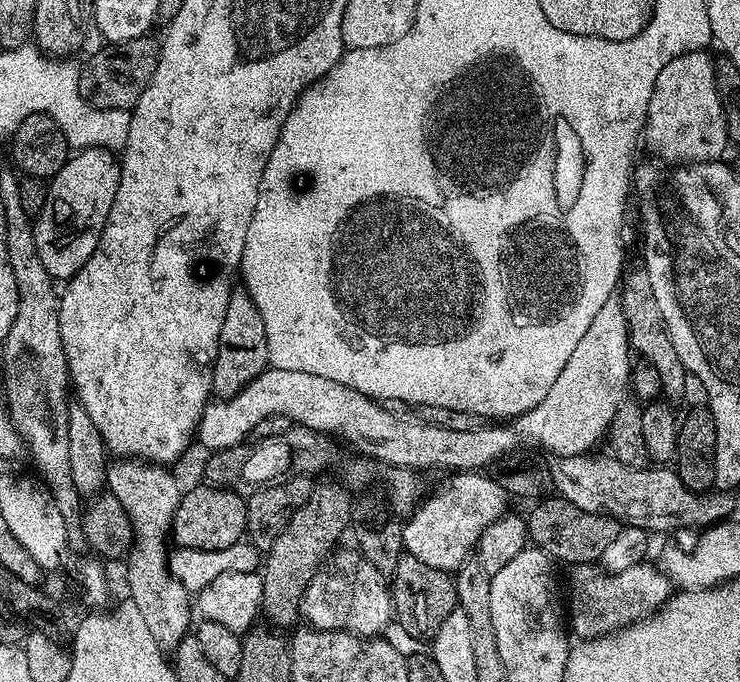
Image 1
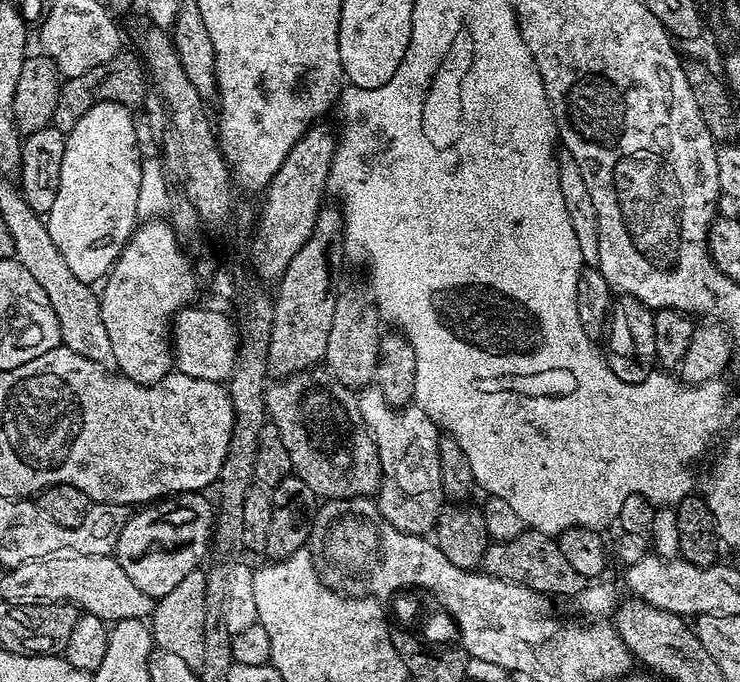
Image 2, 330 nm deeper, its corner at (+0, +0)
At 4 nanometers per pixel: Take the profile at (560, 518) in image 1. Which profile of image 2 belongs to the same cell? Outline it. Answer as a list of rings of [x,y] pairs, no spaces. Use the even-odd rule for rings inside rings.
[[[525,530],[522,534],[518,534],[518,538],[489,543],[482,568],[490,576],[518,582],[545,594],[557,592],[560,596],[575,598],[586,587],[584,576],[570,566],[557,541],[545,532]]]

